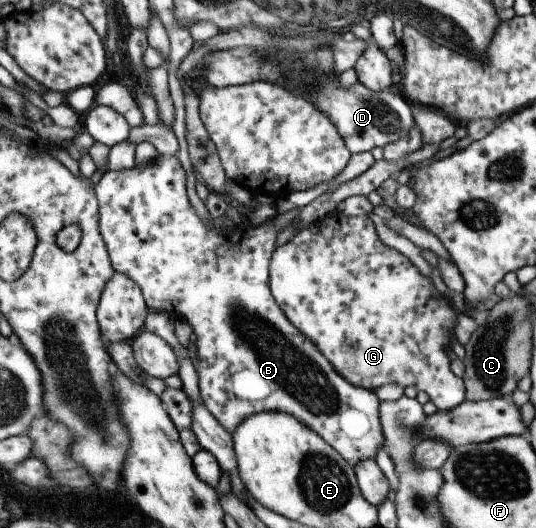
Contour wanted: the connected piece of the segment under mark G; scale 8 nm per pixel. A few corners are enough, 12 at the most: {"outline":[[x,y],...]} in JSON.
{"outline":[[368,216],[279,246],[271,289],[354,386],[464,396],[454,312]]}

